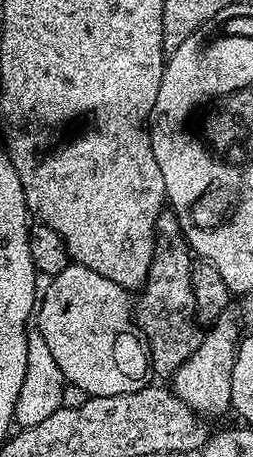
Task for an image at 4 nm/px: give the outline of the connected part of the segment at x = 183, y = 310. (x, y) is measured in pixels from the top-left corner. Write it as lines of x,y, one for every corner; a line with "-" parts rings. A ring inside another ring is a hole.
173,213
158,218
152,265
145,285
136,299
136,322
150,352
150,365
155,376
173,377
180,365
196,353
204,334
196,317
196,297
192,297
192,252
182,227

